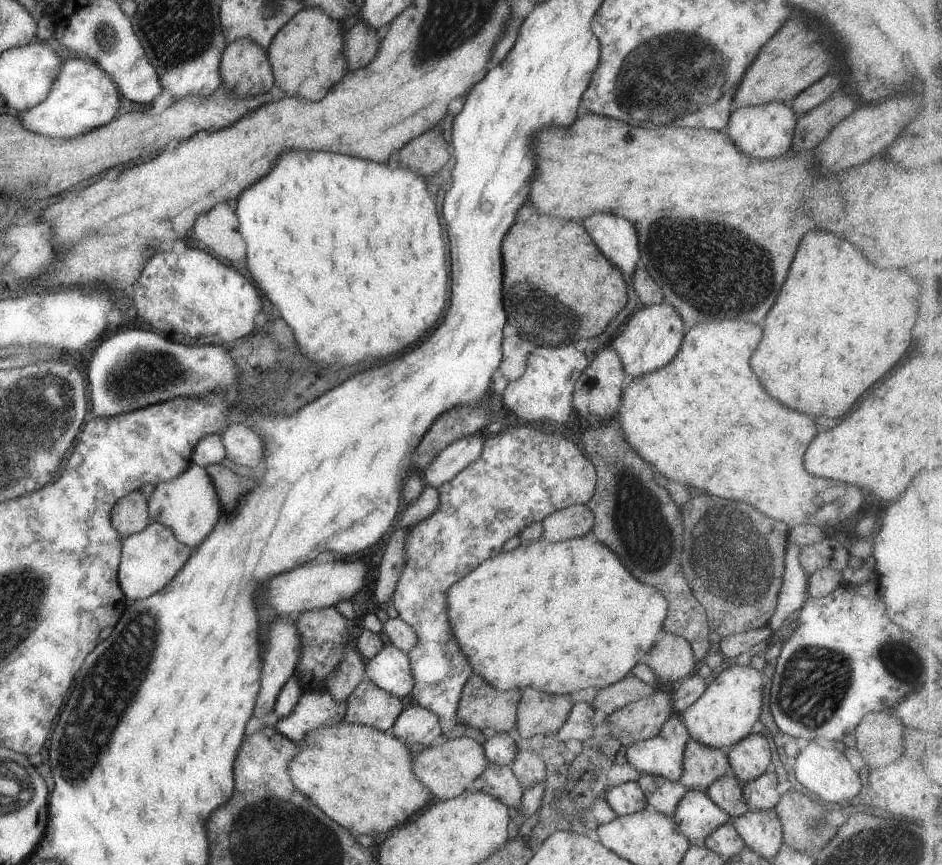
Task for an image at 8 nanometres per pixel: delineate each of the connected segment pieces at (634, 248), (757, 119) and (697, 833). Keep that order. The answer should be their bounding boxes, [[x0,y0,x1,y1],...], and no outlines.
[[581,214,639,274],[726,102,797,161],[672,789,730,845]]

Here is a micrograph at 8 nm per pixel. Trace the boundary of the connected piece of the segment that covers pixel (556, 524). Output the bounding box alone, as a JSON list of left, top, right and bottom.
[540,503,594,542]

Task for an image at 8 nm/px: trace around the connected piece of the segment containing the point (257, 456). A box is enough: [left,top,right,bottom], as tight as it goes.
[219,422,267,469]

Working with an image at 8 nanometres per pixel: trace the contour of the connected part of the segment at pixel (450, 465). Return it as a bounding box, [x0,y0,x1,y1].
[422,434,482,488]

